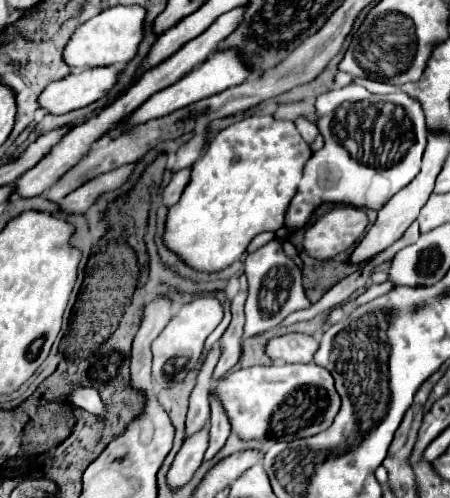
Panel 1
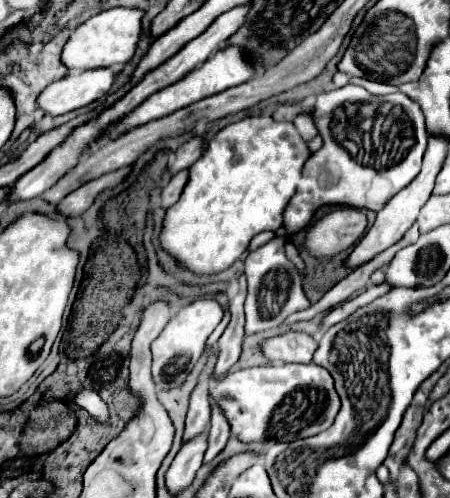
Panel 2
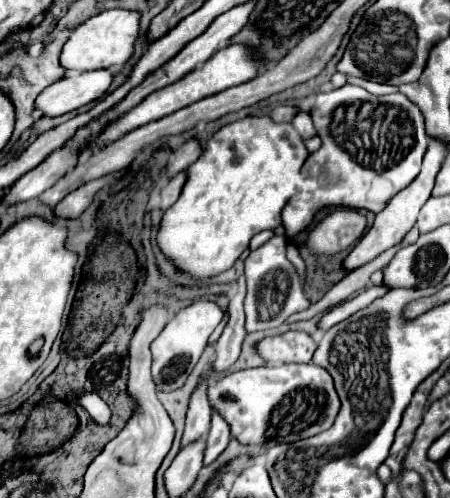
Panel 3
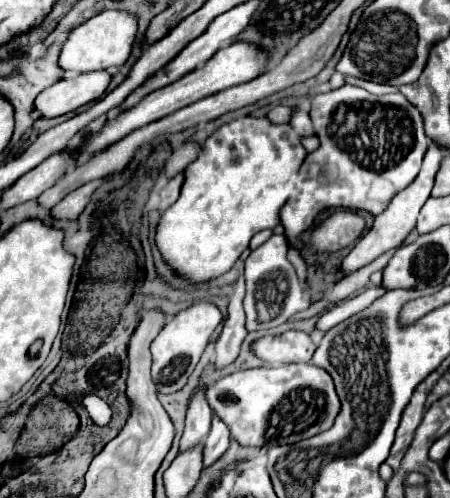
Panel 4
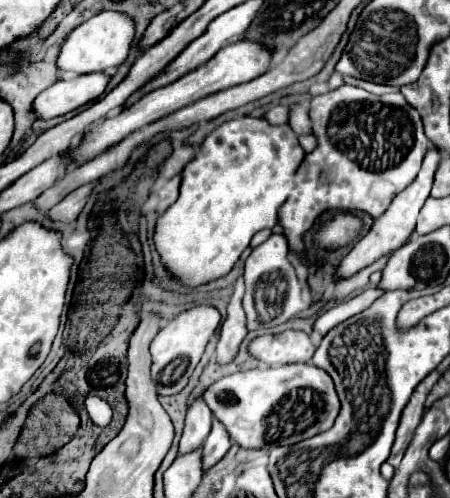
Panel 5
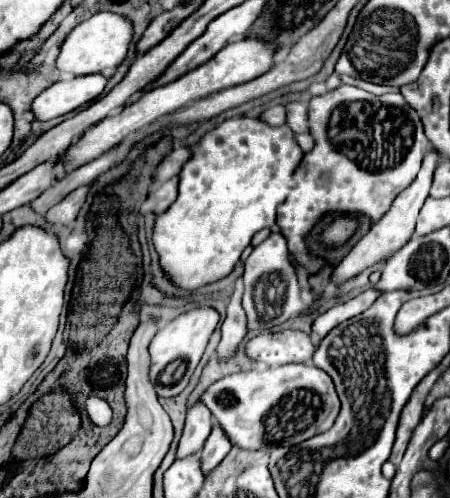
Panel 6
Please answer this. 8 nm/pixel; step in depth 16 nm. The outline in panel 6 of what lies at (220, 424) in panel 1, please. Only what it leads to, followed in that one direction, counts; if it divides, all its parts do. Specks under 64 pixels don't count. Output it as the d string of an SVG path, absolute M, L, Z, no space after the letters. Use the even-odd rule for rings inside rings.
M212 428L212 434L208 436L202 452L200 452L200 468L208 476L230 452L232 444L218 428Z

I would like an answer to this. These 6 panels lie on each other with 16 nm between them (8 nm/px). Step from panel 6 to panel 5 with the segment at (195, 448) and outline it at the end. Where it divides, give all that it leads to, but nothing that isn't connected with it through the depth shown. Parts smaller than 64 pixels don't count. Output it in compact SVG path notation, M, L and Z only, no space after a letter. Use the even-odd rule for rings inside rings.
M198 396L194 400L194 404L188 408L184 434L182 434L180 446L178 446L178 456L198 450L204 444L204 440L208 438L210 428L212 428L212 412L206 408L202 396Z

